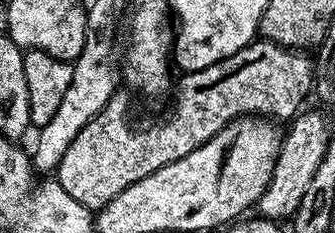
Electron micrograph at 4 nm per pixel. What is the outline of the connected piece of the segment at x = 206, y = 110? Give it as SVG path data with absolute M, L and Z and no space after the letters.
M252 41L245 49L233 53L233 57L225 57L200 71L188 71L182 78L180 83L178 80L174 84L175 100L167 111L167 119L135 128L127 120L131 115L132 96L126 90L119 89L103 106L101 113L93 117L85 129L73 137L73 141L69 141L69 149L65 149L65 155L61 157L57 168L57 178L61 189L65 189L73 201L81 201L81 205L88 207L92 213L98 213L102 207L109 205L109 201L113 201L113 197L117 197L117 193L121 193L121 189L129 189L133 181L141 181L141 177L149 177L149 173L193 153L193 149L205 145L205 141L221 133L221 129L229 126L234 119L270 117L275 121L293 120L304 106L303 98L312 94L315 69L310 54L300 53L290 47L278 47L276 43Z

